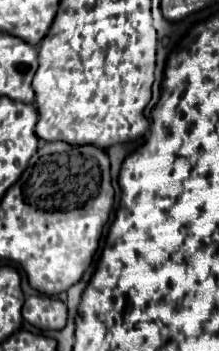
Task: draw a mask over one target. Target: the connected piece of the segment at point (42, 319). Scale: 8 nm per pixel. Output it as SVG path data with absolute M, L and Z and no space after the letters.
M29 297L23 305L23 319L41 331L63 329L67 323L67 305L51 297Z

